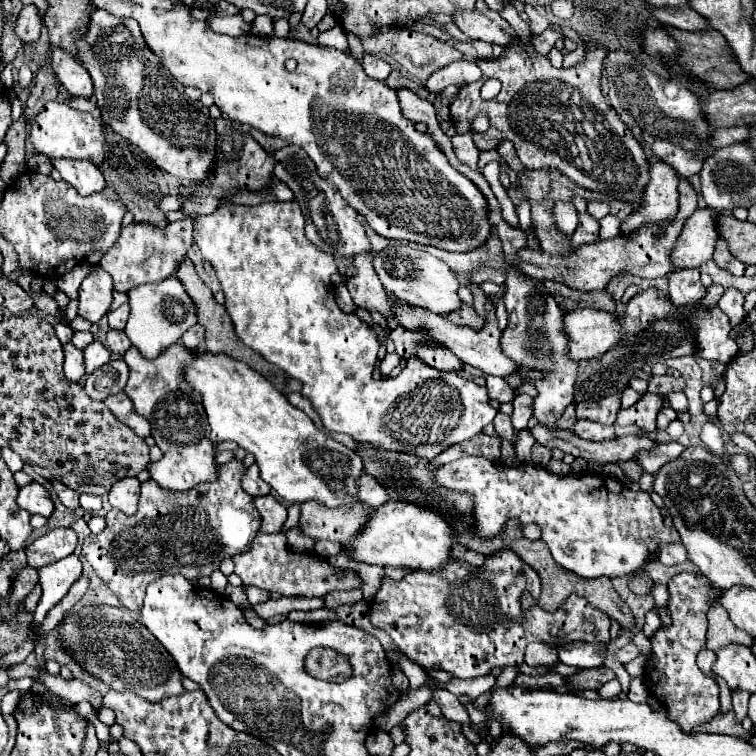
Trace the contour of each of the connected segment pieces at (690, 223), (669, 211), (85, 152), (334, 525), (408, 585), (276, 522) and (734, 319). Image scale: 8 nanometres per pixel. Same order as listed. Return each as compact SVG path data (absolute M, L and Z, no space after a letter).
M697 209L683 225L677 243L671 251L671 271L701 267L711 259L717 243L715 221L711 221L713 209Z
M663 161L651 165L651 181L645 189L643 203L639 209L629 213L621 223L621 235L629 235L643 225L659 225L665 221L673 221L679 209L679 193L677 193L679 175L669 169Z
M49 101L41 113L31 119L31 143L37 153L47 155L49 159L89 159L93 165L101 165L105 157L105 135L103 119L99 113L81 113L71 109L67 103Z
M307 501L301 505L299 527L309 537L347 543L363 531L363 525L373 509L375 507L367 507L365 503L341 505L339 509L333 509L319 501Z
M513 551L489 555L483 567L451 559L441 569L415 571L401 581L383 577L381 589L371 603L371 623L385 629L417 665L427 669L439 667L461 679L487 675L493 667L521 665L523 651L531 641L557 643L555 647L573 641L609 647L609 617L593 609L585 597L569 595L561 611L555 613L547 613L539 605L529 607L525 613L521 609L523 593L529 593L537 601L541 579Z
M255 497L255 507L261 515L261 531L263 533L279 533L283 523L287 521L287 509L273 497Z
M725 289L723 297L719 299L719 309L723 313L729 315L731 319L731 327L737 327L743 319L745 319L745 311L743 311L743 295L737 289Z

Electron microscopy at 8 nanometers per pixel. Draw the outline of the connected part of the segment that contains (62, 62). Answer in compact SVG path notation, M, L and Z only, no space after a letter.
M53 49L51 61L53 61L53 69L61 85L73 97L83 97L83 99L93 97L93 81L89 73L83 69L83 65L79 65L79 61L73 55L61 53L61 49Z

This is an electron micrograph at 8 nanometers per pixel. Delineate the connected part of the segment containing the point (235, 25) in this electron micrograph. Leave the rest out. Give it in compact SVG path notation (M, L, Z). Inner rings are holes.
M237 13L233 16L216 15L207 20L208 25L211 25L213 31L223 33L229 36L238 37L251 33L251 25Z

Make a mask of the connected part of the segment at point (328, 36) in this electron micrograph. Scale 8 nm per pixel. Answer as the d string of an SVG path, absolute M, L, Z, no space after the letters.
M335 26L332 29L321 32L318 37L319 44L325 47L335 48L337 50L346 50L348 48L348 40L345 32L341 27Z

